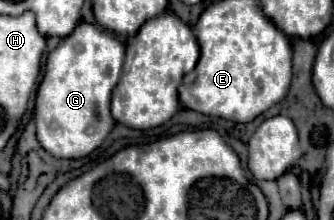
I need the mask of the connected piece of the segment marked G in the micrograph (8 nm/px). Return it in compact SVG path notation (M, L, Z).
M80 22L56 50L48 54L46 72L38 88L34 122L38 142L56 158L84 158L94 152L114 128L110 94L124 64L124 44L108 30Z

